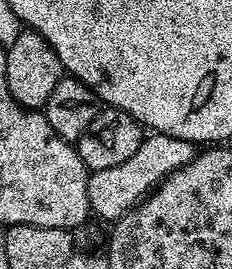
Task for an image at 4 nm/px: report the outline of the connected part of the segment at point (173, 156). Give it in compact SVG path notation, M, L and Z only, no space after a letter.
M150 132L142 140L139 151L131 155L131 159L123 159L123 163L118 163L116 167L103 167L90 172L87 179L87 199L92 216L102 217L106 223L119 220L143 198L148 197L164 177L191 163L193 156L195 156L194 142Z

